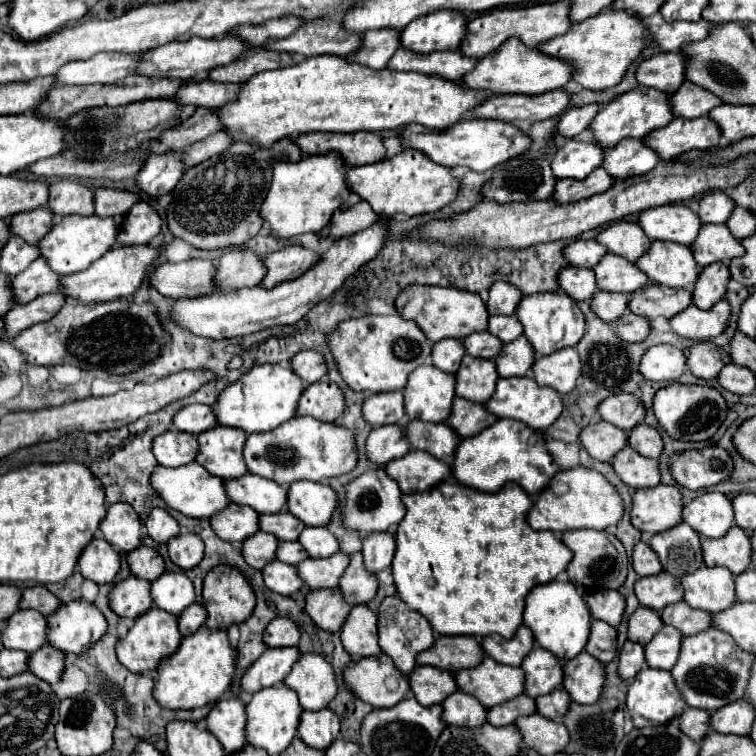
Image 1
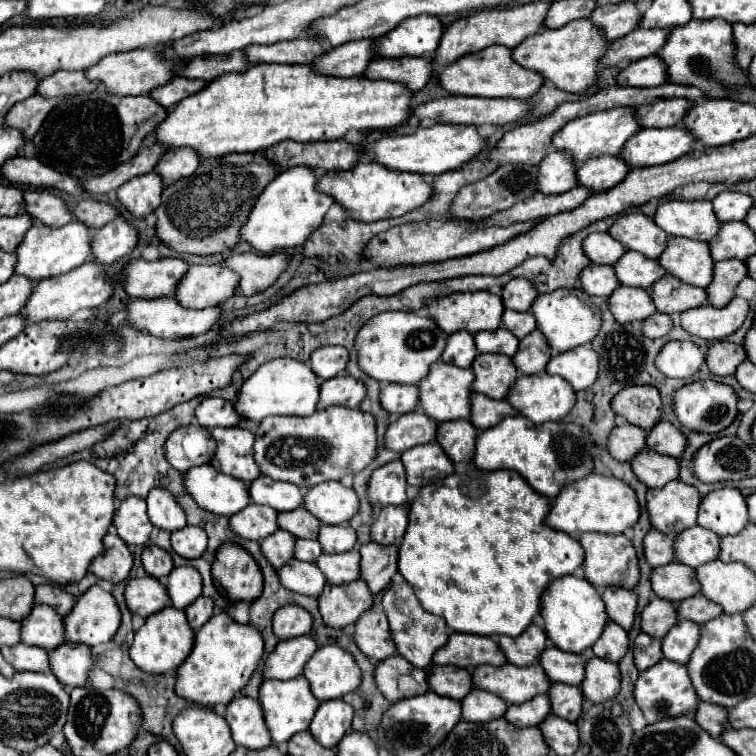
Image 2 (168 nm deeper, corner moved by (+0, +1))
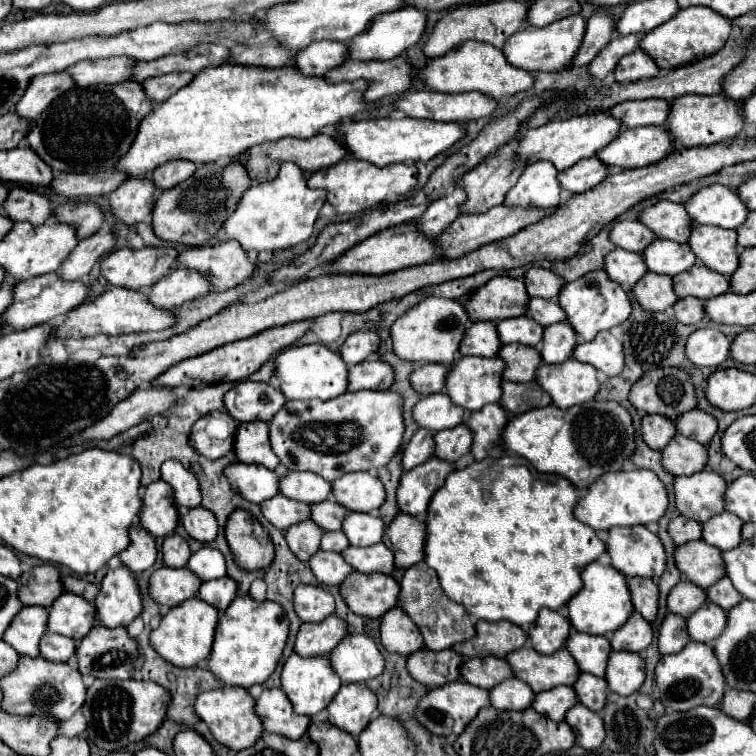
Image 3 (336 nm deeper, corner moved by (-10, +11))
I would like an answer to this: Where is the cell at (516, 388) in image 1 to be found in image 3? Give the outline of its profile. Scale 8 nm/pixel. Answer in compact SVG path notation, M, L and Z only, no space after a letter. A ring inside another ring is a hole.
M572 358L552 366L540 364L536 370L536 382L550 394L552 404L560 410L592 400L600 388L596 368Z

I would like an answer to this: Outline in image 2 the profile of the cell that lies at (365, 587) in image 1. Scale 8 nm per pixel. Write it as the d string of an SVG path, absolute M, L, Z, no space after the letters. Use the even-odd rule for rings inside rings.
M368 542L360 546L362 554L362 580L376 594L386 584L390 584L392 576L398 572L398 546L380 546L378 542Z

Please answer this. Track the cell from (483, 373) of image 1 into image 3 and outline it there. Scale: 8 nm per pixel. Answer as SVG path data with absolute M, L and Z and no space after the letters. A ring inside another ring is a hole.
M502 344L498 356L506 362L504 380L510 382L532 382L534 372L540 364L540 352L524 344Z

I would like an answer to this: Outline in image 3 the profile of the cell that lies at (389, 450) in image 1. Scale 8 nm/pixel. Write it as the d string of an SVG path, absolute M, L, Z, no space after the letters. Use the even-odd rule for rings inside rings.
M444 392L424 396L412 410L412 418L418 426L428 428L430 432L456 428L464 422L464 410L454 406Z

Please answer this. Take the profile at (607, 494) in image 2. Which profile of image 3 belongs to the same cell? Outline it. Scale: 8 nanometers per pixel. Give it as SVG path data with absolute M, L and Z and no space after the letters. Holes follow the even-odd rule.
M652 470L606 472L598 476L586 494L578 500L574 516L594 530L610 530L614 526L636 526L656 522L668 508L668 492Z

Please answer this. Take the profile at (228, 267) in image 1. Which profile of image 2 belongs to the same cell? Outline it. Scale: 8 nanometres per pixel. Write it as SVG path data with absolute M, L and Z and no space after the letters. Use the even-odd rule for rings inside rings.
M202 264L190 266L180 278L174 298L184 308L210 308L220 306L230 296L234 296L234 286L238 286L238 276L230 274L224 266Z

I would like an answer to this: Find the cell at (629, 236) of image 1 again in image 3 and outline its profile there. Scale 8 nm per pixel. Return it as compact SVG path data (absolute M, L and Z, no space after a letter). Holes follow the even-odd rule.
M660 200L648 208L644 208L638 220L648 226L656 238L666 238L684 244L690 236L692 220L682 204L674 204L668 200Z

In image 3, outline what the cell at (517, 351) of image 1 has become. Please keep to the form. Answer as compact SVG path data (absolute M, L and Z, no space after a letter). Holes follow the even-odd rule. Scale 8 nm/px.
M568 322L550 324L544 328L540 356L546 364L560 364L572 356L576 342L578 342L578 336Z

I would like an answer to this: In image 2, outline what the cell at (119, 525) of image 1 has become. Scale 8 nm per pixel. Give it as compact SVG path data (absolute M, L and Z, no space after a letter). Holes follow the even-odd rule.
M130 496L120 504L114 516L114 526L116 526L118 536L128 546L146 544L154 530L154 524L146 516L146 502L138 496Z

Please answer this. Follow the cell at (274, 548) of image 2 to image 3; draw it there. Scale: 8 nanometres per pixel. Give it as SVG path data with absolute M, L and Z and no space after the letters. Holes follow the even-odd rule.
M304 520L304 522L288 528L284 538L286 538L290 550L294 552L294 556L302 562L308 562L310 556L318 552L322 534L324 534L324 530L316 528L316 524L312 520Z

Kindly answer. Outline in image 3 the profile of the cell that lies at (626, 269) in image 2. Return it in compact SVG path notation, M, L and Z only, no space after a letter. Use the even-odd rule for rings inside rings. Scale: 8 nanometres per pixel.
M654 240L642 252L644 264L656 274L680 274L696 264L696 256L690 252L688 244L678 244L672 240Z

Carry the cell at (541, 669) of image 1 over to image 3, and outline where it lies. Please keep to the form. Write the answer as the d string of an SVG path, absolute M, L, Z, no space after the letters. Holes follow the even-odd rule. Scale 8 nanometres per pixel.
M572 632L564 644L564 648L572 654L578 668L582 672L604 676L608 654L612 652L610 642L606 636L592 636L592 634L580 634Z

